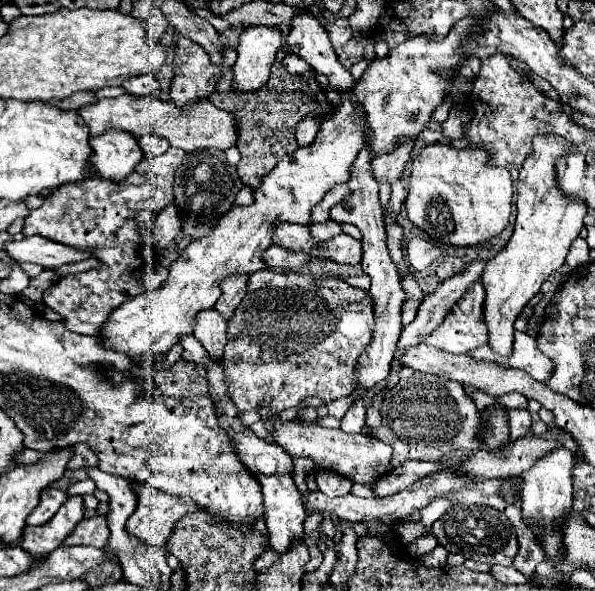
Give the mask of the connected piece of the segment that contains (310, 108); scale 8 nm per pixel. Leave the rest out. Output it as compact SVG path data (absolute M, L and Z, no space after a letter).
M275 62L271 68L271 80L263 88L259 88L259 92L251 92L251 96L235 96L231 92L231 70L227 70L219 80L215 96L211 96L211 102L221 110L235 114L239 120L237 148L241 152L241 160L237 164L237 172L241 182L249 188L259 188L261 176L267 174L287 152L293 152L297 148L295 124L301 118L325 118L331 112L331 104L321 86L317 84L313 72L291 76L281 68L279 62Z

